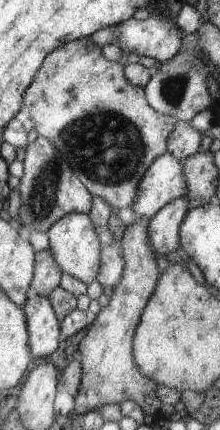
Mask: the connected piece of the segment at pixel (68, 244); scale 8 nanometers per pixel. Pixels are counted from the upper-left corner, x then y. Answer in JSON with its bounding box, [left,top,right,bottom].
[48,212,100,286]

